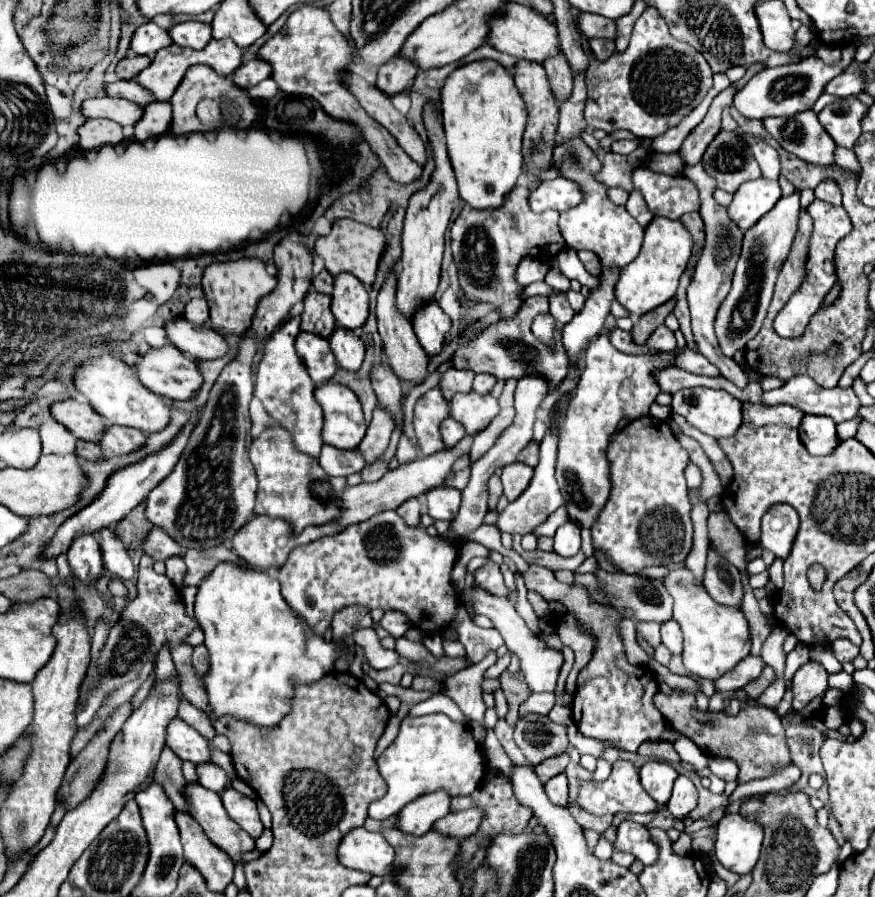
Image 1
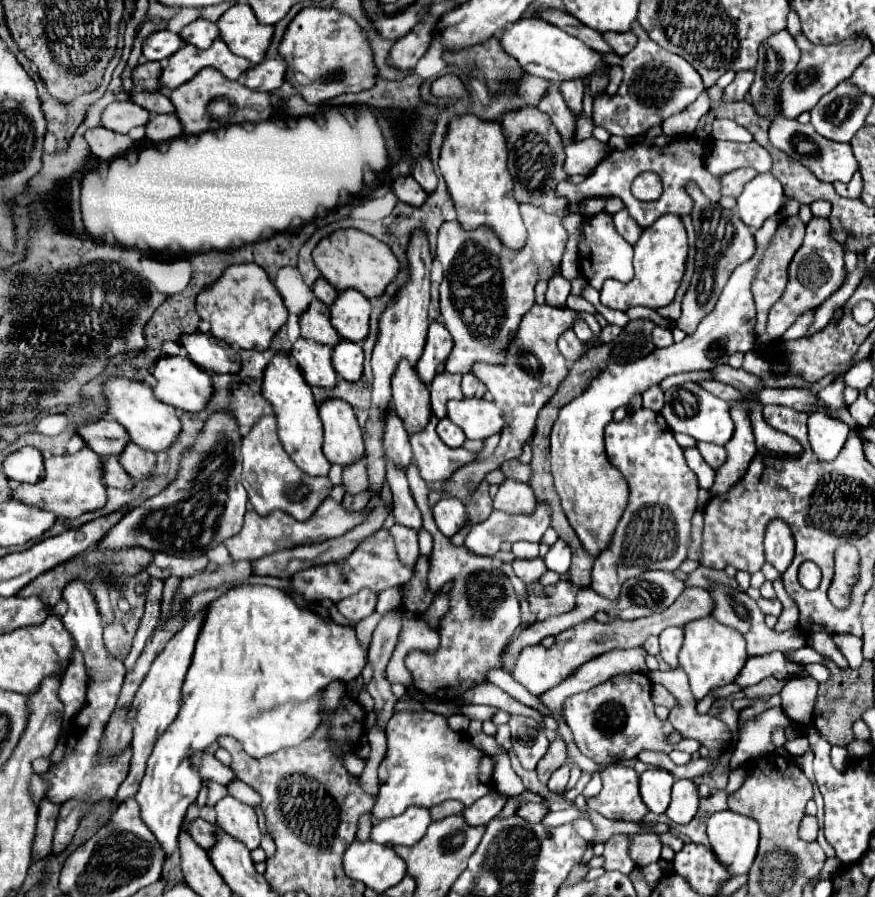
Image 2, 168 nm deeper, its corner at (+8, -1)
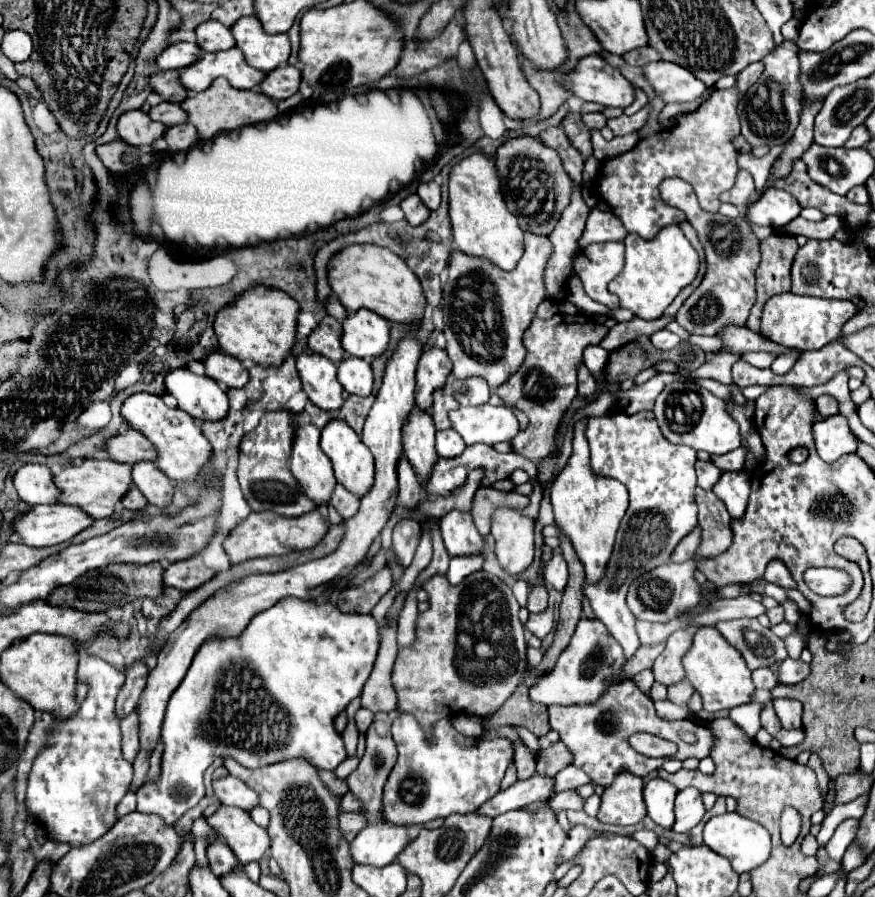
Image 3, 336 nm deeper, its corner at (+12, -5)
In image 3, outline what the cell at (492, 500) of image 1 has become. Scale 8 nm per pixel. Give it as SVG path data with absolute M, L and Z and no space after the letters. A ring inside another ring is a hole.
M494 488L488 490L478 490L474 496L474 506L472 506L472 518L474 524L478 528L478 532L482 536L490 534L490 522L492 522L492 514L498 508L516 508L516 510L524 510L528 506L530 498L518 492L498 492Z

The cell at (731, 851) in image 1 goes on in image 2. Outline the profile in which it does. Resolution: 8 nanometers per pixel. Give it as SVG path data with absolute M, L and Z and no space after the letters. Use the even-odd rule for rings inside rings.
M724 810L708 818L712 852L730 876L748 874L758 850L758 822L754 818Z

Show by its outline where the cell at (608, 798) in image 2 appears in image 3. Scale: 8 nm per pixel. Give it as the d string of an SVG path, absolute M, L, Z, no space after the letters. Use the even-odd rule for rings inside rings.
M622 772L614 778L612 786L602 794L602 806L598 820L606 824L634 826L646 816L646 804L642 798L644 780Z

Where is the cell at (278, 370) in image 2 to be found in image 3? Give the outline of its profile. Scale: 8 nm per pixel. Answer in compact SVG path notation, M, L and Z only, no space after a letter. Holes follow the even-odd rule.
M294 414L294 422L298 430L290 458L290 470L316 506L328 506L338 482L334 478L330 458L320 448L320 430L300 414Z

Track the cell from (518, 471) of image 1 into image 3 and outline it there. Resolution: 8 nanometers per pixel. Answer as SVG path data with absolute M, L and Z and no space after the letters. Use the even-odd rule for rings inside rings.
M496 510L492 520L496 558L510 576L522 574L534 560L534 522L520 510Z

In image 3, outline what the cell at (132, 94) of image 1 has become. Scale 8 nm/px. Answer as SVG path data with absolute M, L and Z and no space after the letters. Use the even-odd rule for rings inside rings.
M160 102L158 106L150 108L150 118L166 124L168 128L188 122L188 114L178 104L172 104L172 102Z

